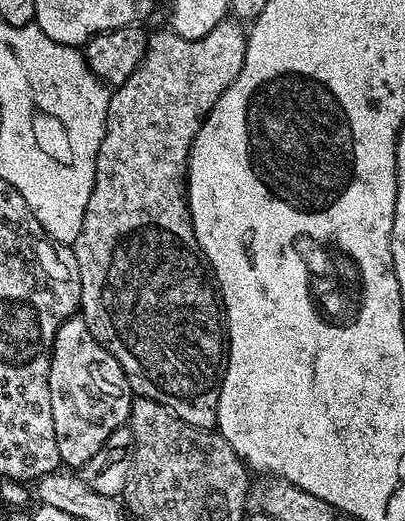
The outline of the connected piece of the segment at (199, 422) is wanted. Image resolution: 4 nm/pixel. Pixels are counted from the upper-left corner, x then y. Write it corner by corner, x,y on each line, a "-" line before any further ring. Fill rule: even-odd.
223,18
222,21
216,25
210,33
204,38
196,38
195,40
185,40
180,38
172,30
165,30
166,32
150,32
146,42
146,53
140,63
138,69
134,71
128,78
128,82
117,85
110,93
110,105
108,106
108,114
106,115
106,137
100,142
100,150
96,158
96,170
94,171
94,189
88,198
88,206
84,210
84,222
80,226
80,234
74,239
72,245
74,249
74,257
78,263
80,270
80,286
82,287
82,307
80,309
81,315
84,317
86,325
90,328
90,333
102,343
113,356
120,362
120,366
124,370
124,374
130,383
130,391
135,397
146,396
149,400
154,400
157,404
163,404
169,412
175,412
177,416
184,422
188,422
197,428
204,428
207,430
213,429
218,422
218,391
222,389
222,375
226,373
228,367
228,333
224,327
224,309
222,307
222,298
218,285
214,278
214,272
210,269
210,264
206,261
206,256
202,252
200,242
194,233
192,226
192,218
190,217
190,205
186,202
186,166
190,162
190,147
194,144
195,138
198,136
198,131
202,129
202,124
206,120
209,112
213,111
216,102
224,94
224,90
228,86
232,86
232,82
240,74
240,70
244,66
244,58
246,57
246,41
248,39
248,32
245,27
237,19

